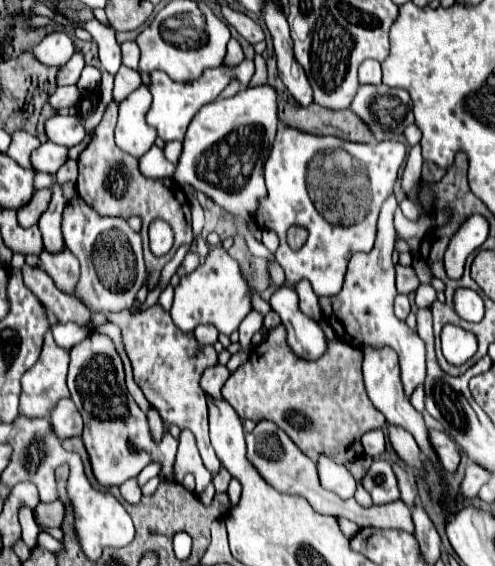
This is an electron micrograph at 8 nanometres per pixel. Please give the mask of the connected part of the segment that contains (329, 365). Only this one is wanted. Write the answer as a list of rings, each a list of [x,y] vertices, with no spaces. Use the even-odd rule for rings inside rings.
[[[279,324],[269,330],[265,342],[257,346],[257,352],[229,376],[222,396],[241,418],[275,422],[311,460],[317,460],[317,454],[327,454],[343,464],[343,460],[355,460],[351,456],[345,458],[347,454],[361,454],[361,448],[357,452],[349,452],[349,448],[355,446],[365,432],[383,428],[385,424],[385,416],[365,394],[361,360],[361,350],[341,340],[329,340],[329,350],[319,360],[301,360],[289,350],[285,326]]]

